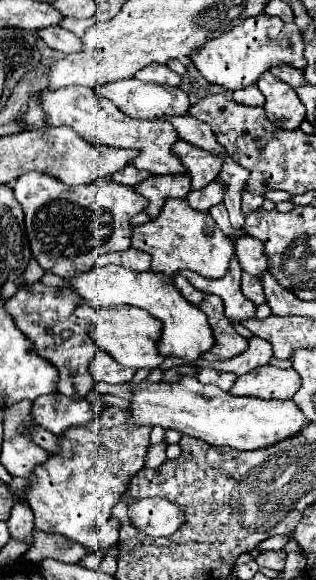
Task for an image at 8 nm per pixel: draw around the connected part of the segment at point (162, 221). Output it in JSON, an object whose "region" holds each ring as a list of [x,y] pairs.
{"region":[[[170,198],[156,220],[132,230],[132,248],[152,256],[152,270],[172,280],[178,270],[192,270],[204,278],[224,278],[230,258],[234,258],[232,240],[216,226],[208,212],[196,212],[186,200]]]}

